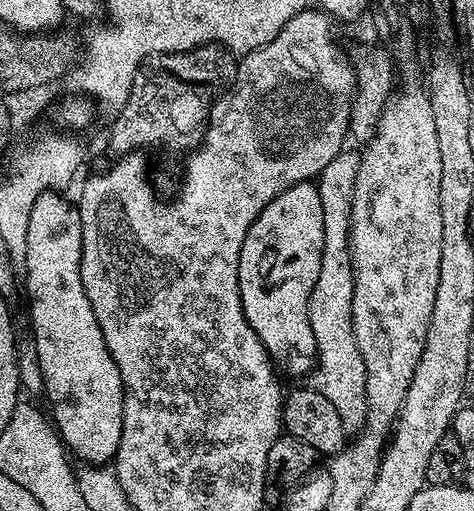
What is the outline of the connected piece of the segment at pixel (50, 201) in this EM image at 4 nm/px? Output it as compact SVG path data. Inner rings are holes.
M53 191L38 195L38 200L34 202L34 211L30 211L30 231L26 231L24 273L33 277L33 293L39 298L40 293L62 291L76 313L76 327L84 327L88 333L88 389L70 391L56 399L50 406L50 416L73 458L81 457L81 462L104 465L115 458L120 446L125 397L118 395L126 395L126 390L118 367L106 347L106 339L98 327L98 319L94 319L94 314L89 312L87 299L81 294L82 280L77 280L77 276L80 273L82 235L86 229L82 224L81 210L73 202L72 206L64 196L63 192ZM96 387L110 387L110 391L98 391Z

